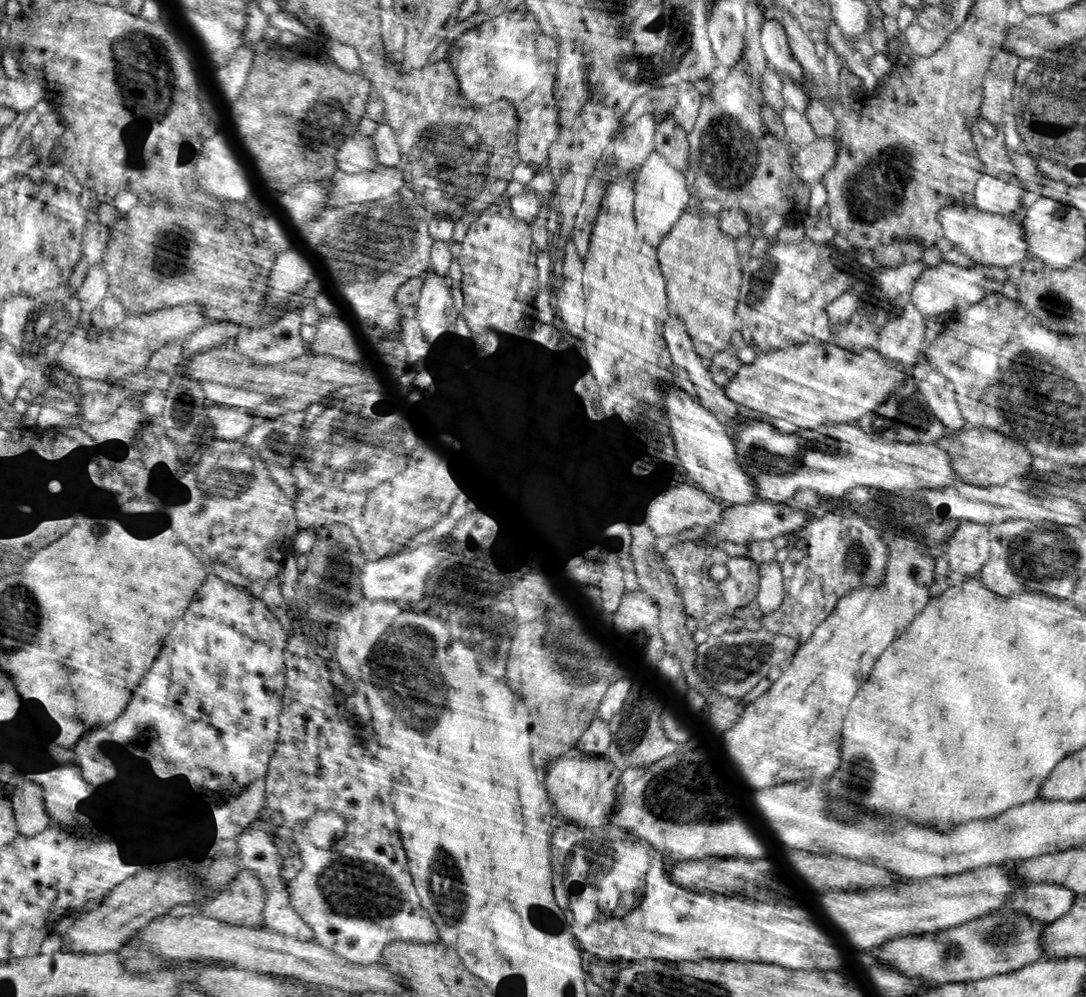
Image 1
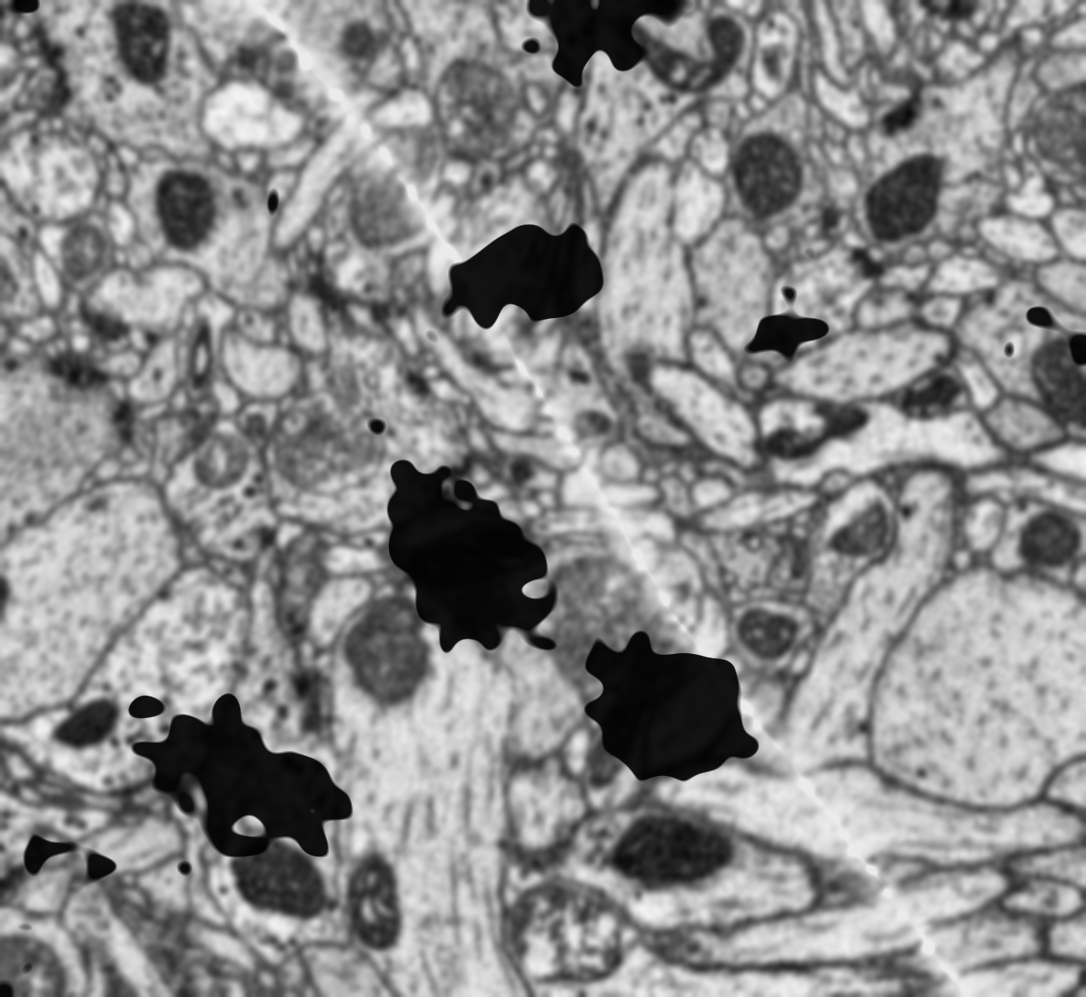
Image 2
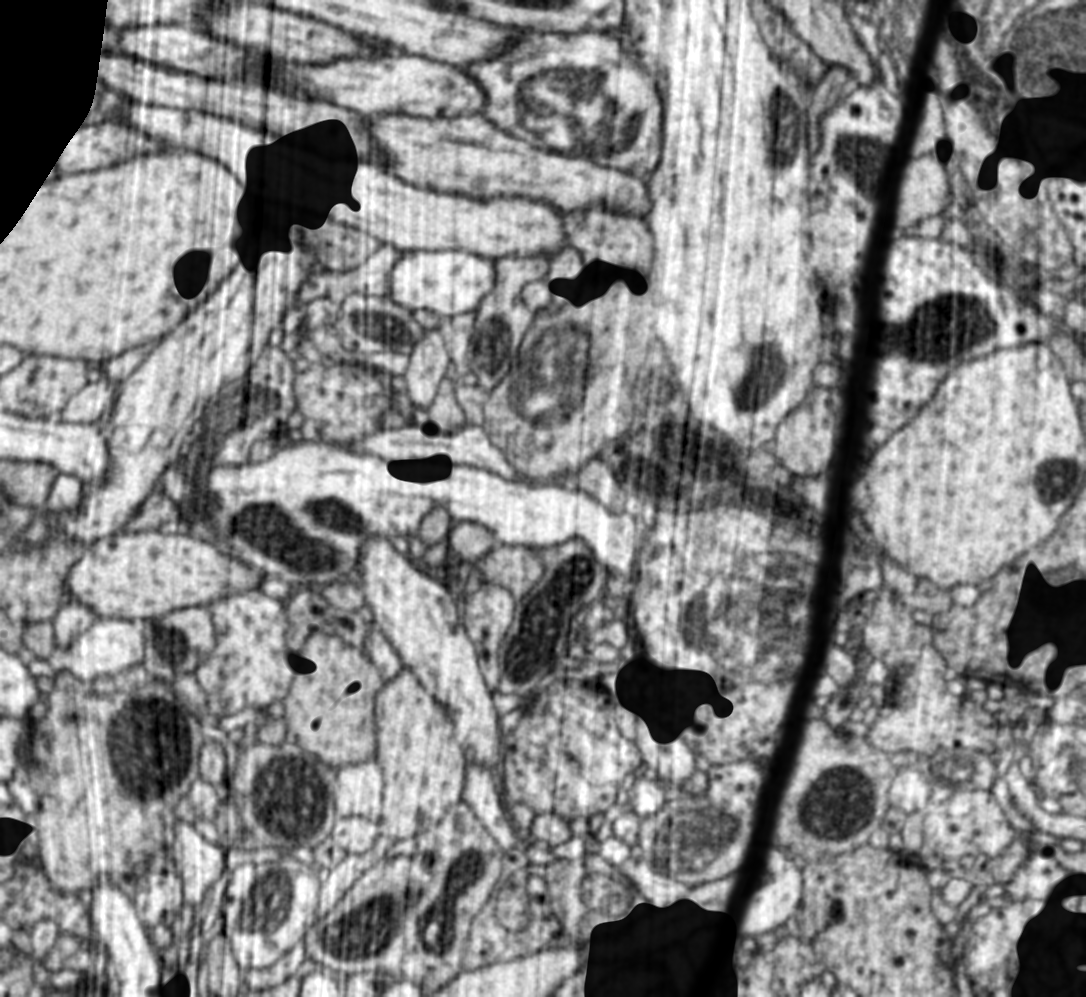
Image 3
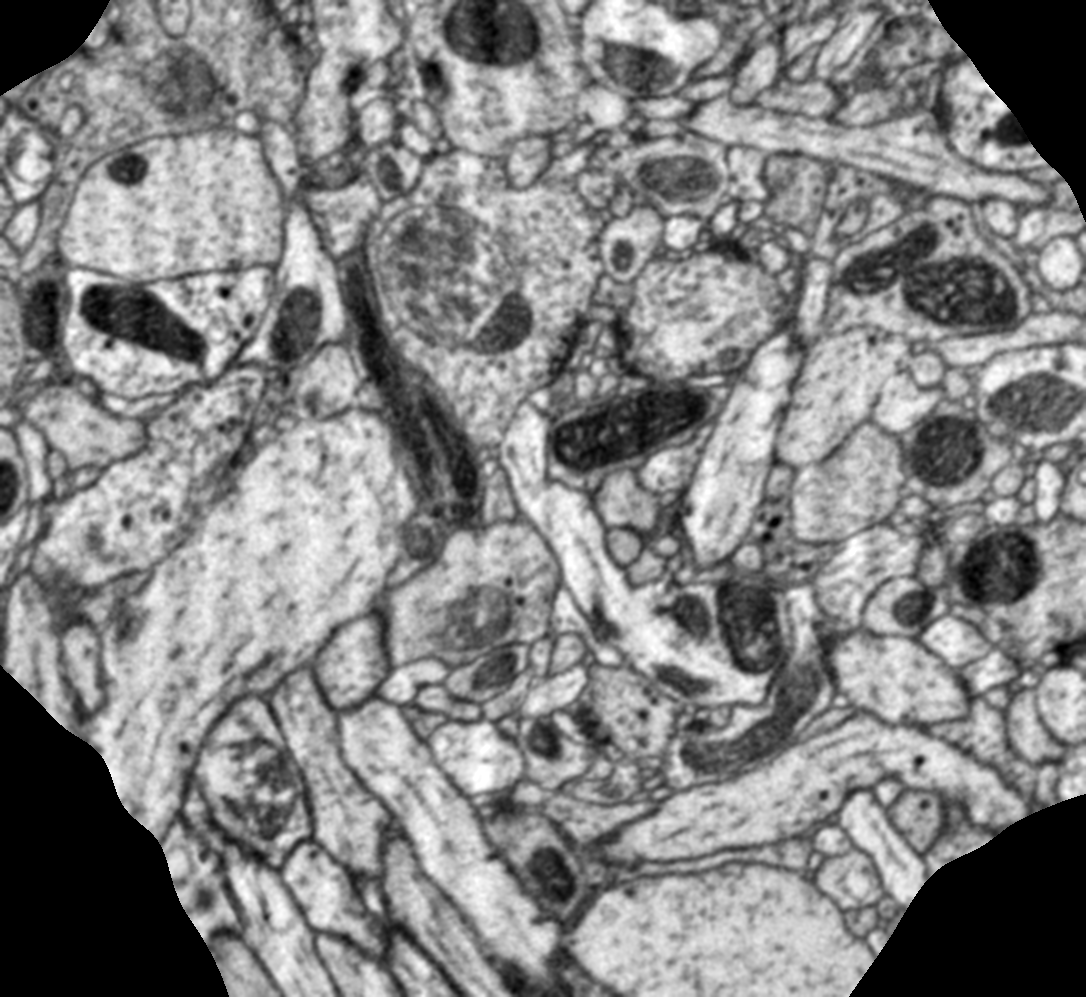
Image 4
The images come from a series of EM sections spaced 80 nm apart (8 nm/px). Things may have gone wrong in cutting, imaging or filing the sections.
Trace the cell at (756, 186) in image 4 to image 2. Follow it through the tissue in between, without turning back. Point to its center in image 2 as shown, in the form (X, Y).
(412, 107)

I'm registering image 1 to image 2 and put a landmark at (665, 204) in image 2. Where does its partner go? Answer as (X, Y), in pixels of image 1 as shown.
(631, 195)

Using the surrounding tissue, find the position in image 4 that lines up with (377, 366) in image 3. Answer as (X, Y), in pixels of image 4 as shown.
(580, 726)

